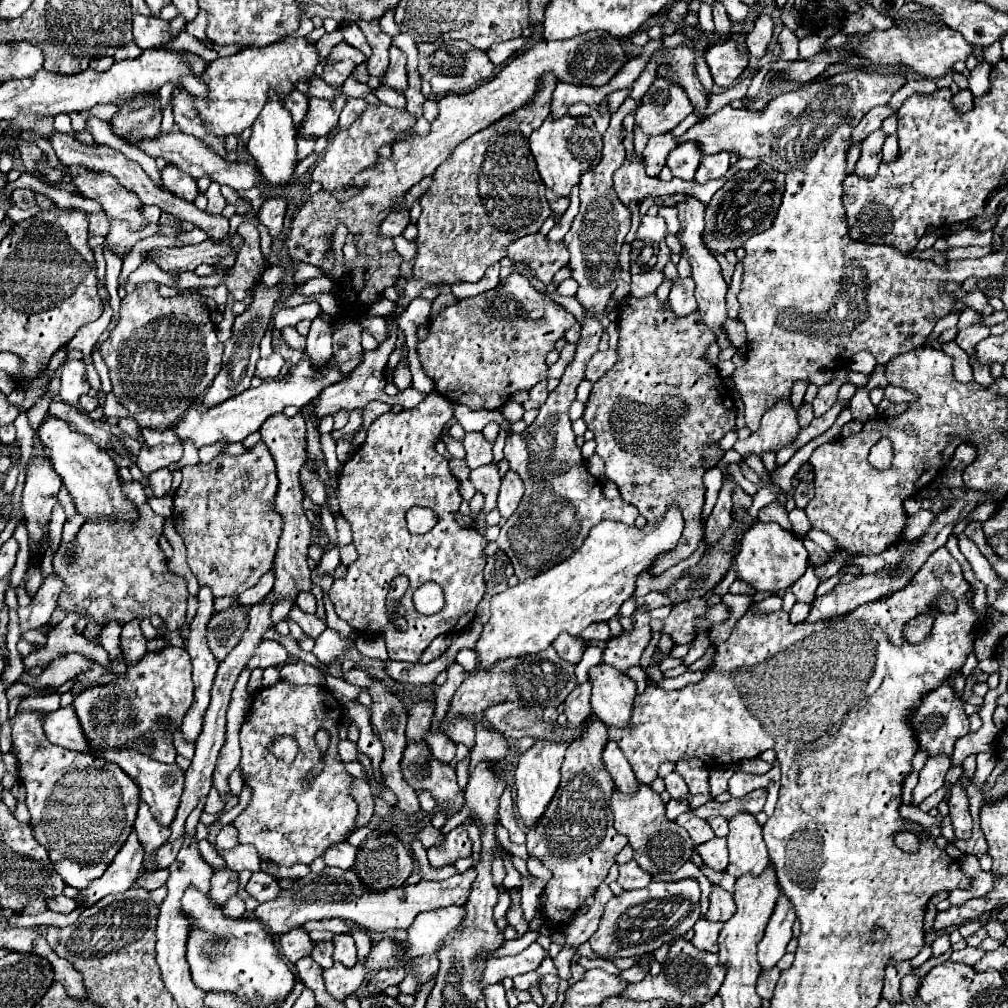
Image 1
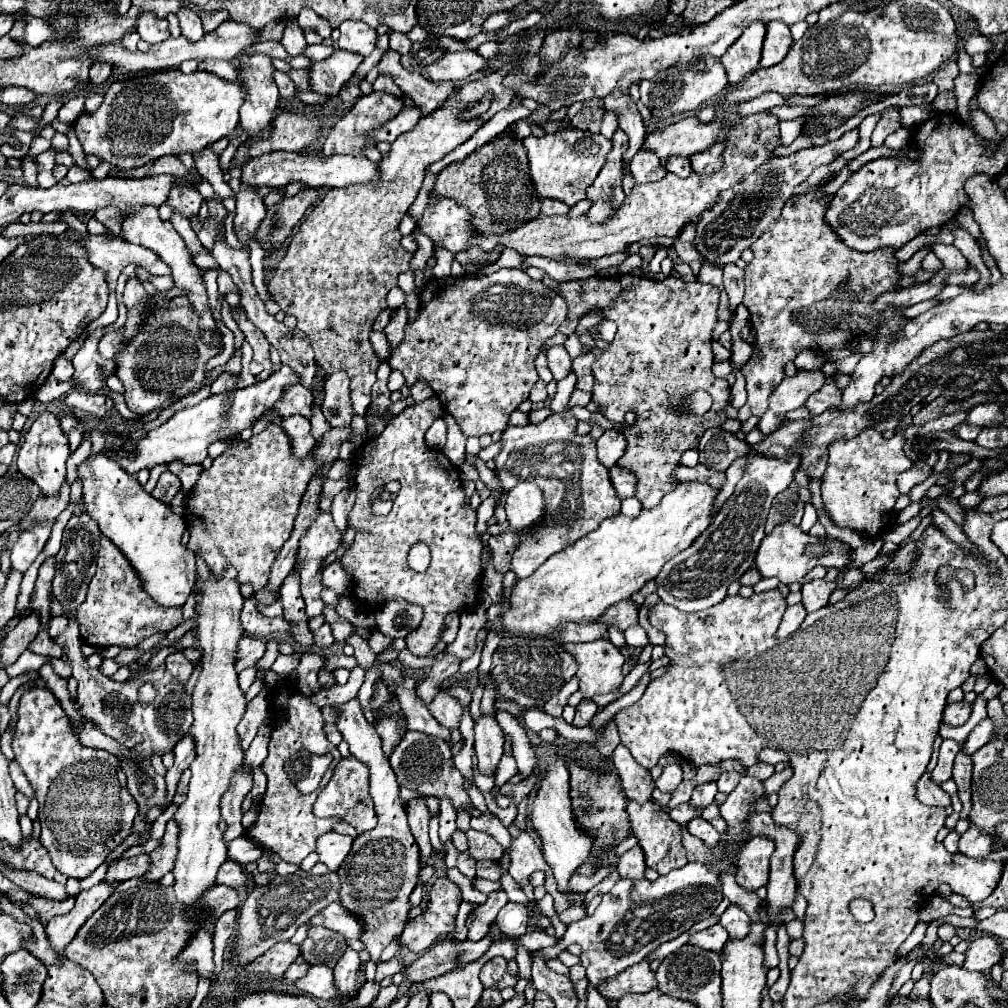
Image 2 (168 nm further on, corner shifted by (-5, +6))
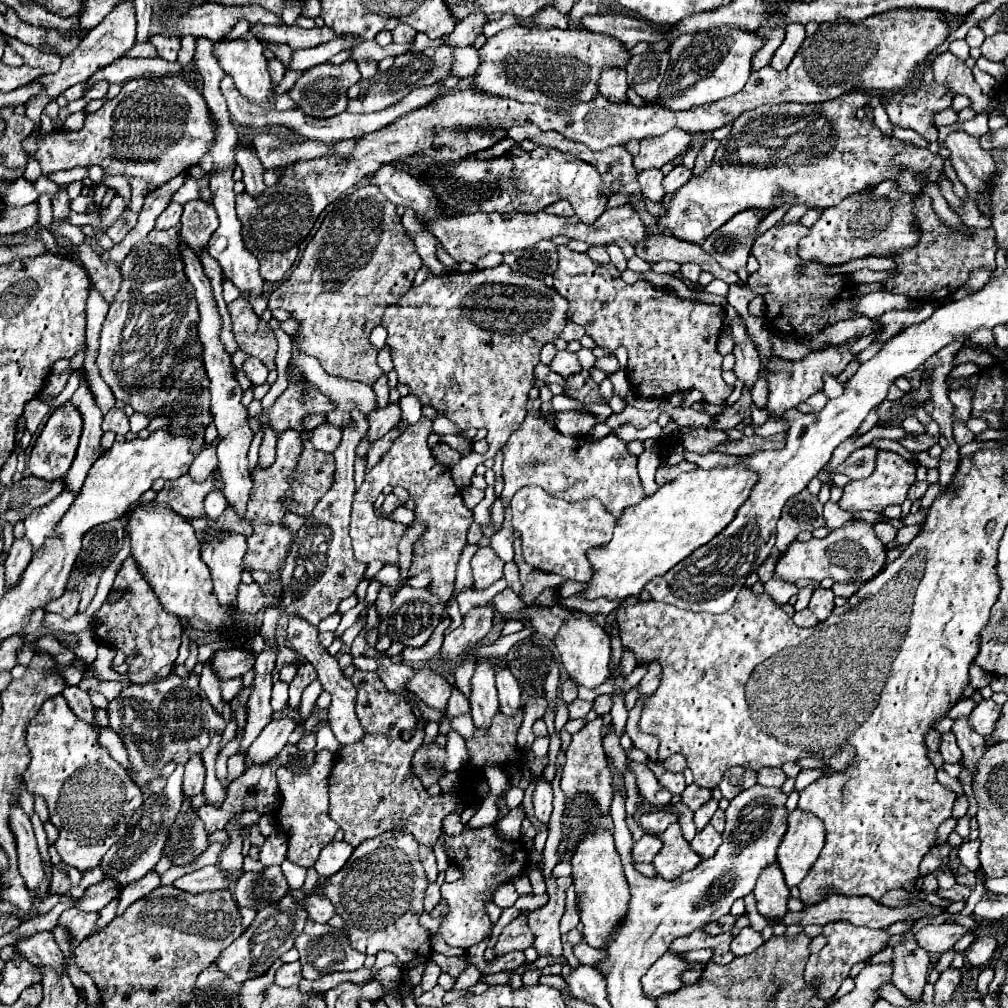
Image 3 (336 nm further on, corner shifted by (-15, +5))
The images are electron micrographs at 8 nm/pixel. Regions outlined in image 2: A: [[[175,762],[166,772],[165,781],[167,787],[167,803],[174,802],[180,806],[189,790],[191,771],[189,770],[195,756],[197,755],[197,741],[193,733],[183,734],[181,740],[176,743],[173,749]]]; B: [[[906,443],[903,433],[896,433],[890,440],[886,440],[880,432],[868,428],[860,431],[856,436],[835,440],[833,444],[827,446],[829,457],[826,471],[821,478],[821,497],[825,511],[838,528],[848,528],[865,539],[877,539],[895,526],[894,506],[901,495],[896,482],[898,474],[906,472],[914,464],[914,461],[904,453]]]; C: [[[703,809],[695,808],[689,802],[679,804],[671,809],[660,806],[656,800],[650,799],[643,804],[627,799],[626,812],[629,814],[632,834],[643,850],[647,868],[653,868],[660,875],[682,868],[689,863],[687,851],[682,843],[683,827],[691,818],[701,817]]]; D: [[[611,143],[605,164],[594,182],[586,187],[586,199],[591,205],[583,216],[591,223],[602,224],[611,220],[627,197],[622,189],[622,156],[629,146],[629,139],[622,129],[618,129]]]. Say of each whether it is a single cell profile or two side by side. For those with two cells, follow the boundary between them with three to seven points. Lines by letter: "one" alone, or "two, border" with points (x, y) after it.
A: two, border (188, 769), (185, 769), (179, 775), (171, 801)
B: one
C: two, border (663, 808), (672, 818), (682, 827)
D: one

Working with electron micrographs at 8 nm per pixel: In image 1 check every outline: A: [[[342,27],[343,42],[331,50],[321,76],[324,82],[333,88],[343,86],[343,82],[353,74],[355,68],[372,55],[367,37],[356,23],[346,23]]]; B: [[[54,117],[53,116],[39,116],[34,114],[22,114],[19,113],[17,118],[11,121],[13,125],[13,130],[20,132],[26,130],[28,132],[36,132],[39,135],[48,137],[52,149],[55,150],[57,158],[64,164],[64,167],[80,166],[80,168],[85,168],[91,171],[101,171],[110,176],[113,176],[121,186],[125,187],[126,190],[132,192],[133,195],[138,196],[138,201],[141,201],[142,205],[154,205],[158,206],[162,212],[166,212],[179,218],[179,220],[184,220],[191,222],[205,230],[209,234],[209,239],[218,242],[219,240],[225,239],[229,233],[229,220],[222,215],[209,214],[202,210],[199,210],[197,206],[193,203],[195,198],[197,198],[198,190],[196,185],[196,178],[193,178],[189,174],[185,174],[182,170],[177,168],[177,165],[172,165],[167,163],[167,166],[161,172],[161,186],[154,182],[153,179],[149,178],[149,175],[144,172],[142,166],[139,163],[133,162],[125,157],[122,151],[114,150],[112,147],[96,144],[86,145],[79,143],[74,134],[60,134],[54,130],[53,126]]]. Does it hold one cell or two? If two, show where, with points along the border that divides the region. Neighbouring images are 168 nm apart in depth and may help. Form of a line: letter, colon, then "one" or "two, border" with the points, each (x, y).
A: two, border (343, 42), (356, 47), (367, 58)
B: two, border (161, 188), (167, 189), (173, 195), (192, 203)

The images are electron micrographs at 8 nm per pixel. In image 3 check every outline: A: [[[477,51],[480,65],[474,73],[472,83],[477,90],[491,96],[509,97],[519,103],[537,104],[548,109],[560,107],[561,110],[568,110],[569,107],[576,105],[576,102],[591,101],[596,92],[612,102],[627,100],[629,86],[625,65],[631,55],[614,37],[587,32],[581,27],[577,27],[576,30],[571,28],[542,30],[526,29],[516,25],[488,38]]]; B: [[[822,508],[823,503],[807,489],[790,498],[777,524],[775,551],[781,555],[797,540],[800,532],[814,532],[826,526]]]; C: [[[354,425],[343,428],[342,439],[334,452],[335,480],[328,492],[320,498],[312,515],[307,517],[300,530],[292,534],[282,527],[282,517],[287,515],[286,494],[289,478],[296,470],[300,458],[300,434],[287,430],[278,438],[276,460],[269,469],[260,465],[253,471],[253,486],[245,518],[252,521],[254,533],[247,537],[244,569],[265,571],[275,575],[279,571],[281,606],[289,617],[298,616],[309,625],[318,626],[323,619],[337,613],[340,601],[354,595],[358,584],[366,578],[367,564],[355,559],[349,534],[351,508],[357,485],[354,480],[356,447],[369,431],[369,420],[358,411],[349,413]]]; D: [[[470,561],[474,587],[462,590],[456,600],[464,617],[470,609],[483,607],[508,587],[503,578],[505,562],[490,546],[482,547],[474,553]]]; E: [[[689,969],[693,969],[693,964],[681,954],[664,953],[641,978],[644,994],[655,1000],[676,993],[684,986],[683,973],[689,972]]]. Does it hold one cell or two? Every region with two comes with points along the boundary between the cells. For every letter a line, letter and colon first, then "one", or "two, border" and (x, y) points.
A: two, border (624, 68), (618, 66), (604, 68), (596, 79), (595, 85), (598, 91)
B: one
C: two, border (294, 534), (287, 552), (279, 570)
D: two, border (502, 578), (482, 589), (472, 587)
E: one

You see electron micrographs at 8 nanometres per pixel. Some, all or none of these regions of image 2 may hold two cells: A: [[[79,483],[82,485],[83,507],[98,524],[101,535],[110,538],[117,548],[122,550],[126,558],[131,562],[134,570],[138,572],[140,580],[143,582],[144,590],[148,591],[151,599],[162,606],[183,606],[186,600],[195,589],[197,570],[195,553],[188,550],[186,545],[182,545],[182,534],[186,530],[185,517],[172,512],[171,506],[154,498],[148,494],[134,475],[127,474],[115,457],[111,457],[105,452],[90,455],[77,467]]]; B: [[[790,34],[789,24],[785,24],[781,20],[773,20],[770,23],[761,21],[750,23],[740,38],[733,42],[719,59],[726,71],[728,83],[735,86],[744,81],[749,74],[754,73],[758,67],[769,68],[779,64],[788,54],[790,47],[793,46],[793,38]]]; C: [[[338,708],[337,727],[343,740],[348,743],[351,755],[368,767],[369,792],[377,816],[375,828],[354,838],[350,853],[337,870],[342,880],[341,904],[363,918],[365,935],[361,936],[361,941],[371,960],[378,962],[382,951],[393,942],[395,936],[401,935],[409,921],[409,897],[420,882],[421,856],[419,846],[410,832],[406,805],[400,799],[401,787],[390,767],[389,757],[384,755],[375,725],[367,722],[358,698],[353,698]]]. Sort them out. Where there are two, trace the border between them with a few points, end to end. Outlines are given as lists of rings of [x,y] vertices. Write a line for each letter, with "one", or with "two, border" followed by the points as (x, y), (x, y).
A: one
B: two, border (767, 23), (760, 51), (759, 66)
C: one

